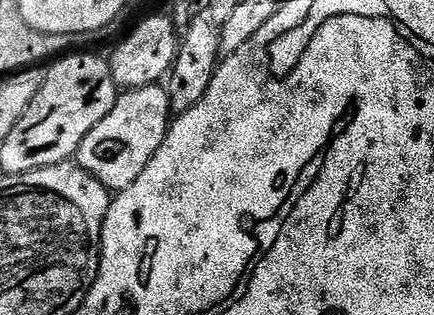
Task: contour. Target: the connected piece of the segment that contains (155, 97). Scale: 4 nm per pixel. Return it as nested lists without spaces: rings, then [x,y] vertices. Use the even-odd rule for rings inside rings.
[[[161,84],[127,89],[119,92],[116,103],[80,143],[76,154],[77,164],[83,165],[92,176],[111,191],[127,189],[148,167],[152,155],[164,143],[170,129],[172,114],[170,100]]]

